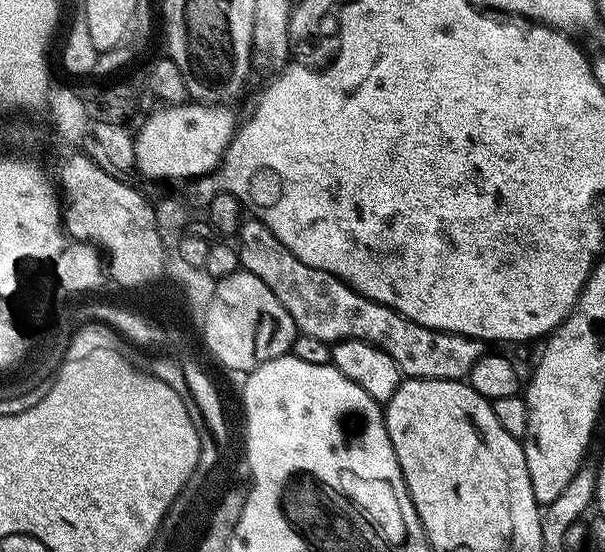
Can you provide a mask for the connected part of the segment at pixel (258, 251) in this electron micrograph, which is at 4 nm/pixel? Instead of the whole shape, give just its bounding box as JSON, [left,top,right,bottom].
[236,217,484,380]

